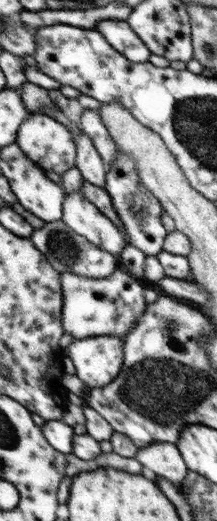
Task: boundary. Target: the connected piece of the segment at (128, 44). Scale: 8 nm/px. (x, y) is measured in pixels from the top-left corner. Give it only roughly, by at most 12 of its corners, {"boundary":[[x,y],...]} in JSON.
{"boundary":[[98,20],[115,49],[134,63],[152,54],[127,20]]}

